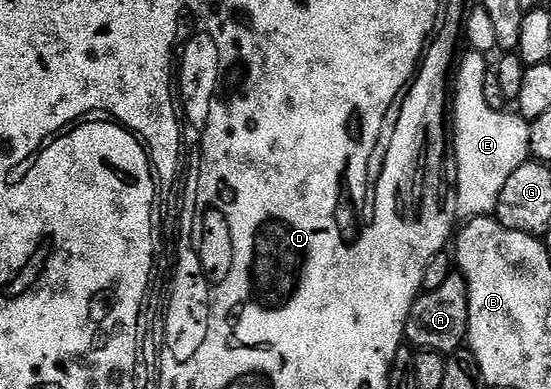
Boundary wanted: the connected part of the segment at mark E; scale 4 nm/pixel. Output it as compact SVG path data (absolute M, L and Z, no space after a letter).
M467 50L465 54L459 58L452 81L452 138L456 159L455 211L457 220L460 221L491 216L495 212L502 187L521 163L530 157L530 123L518 113L512 115L510 111L494 111L483 96L483 84L486 83L486 75L490 71L489 58L476 50Z

